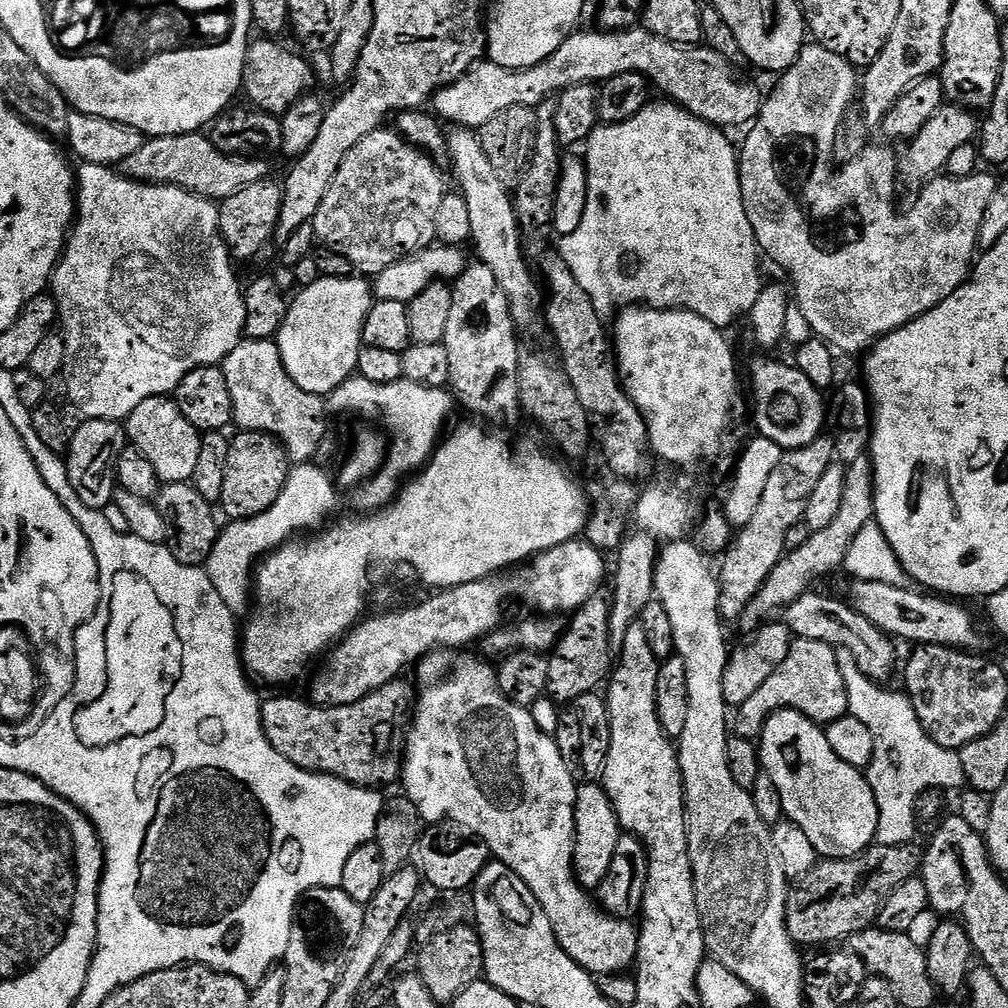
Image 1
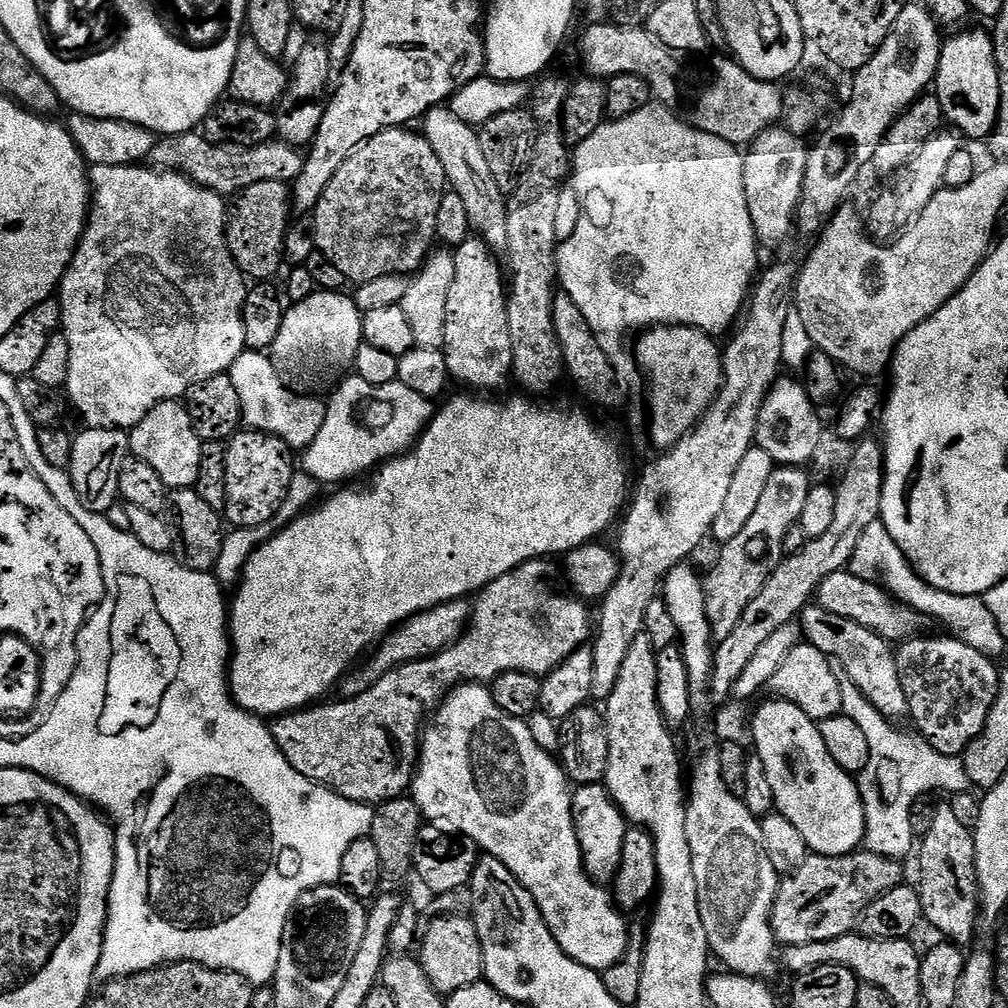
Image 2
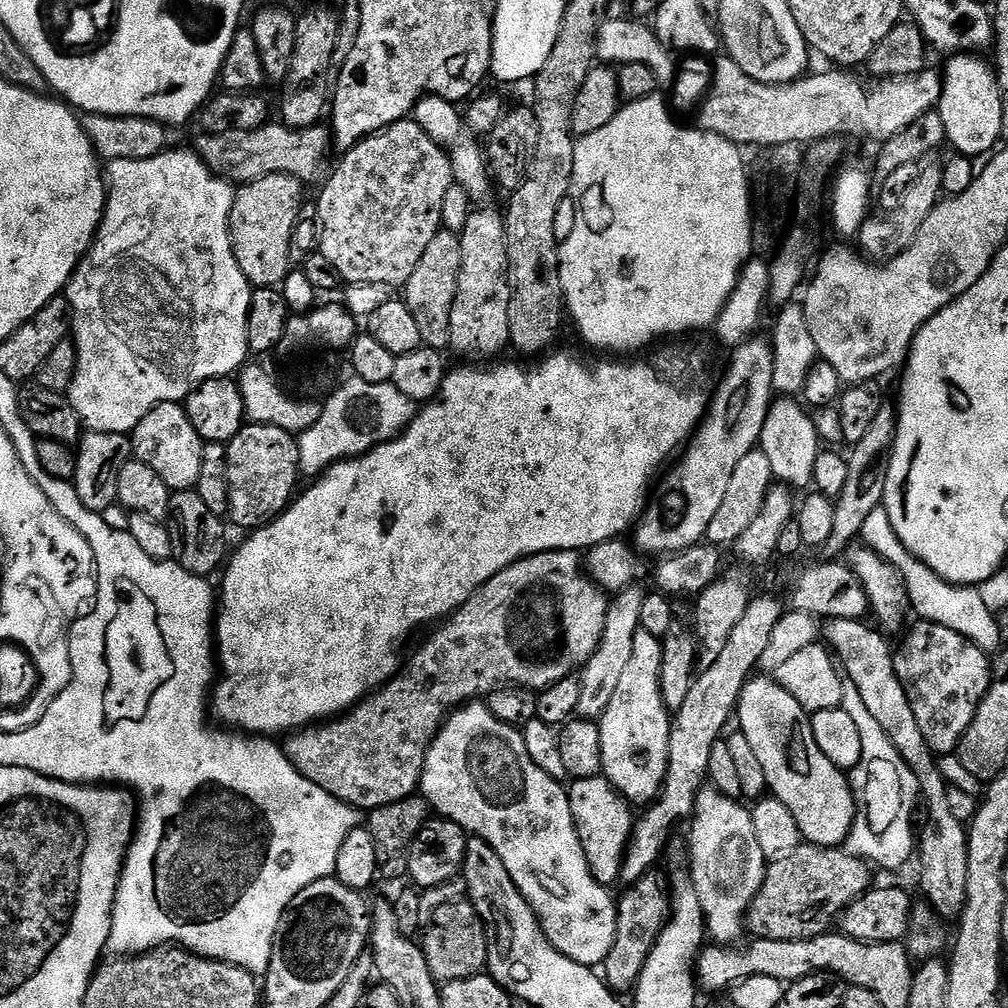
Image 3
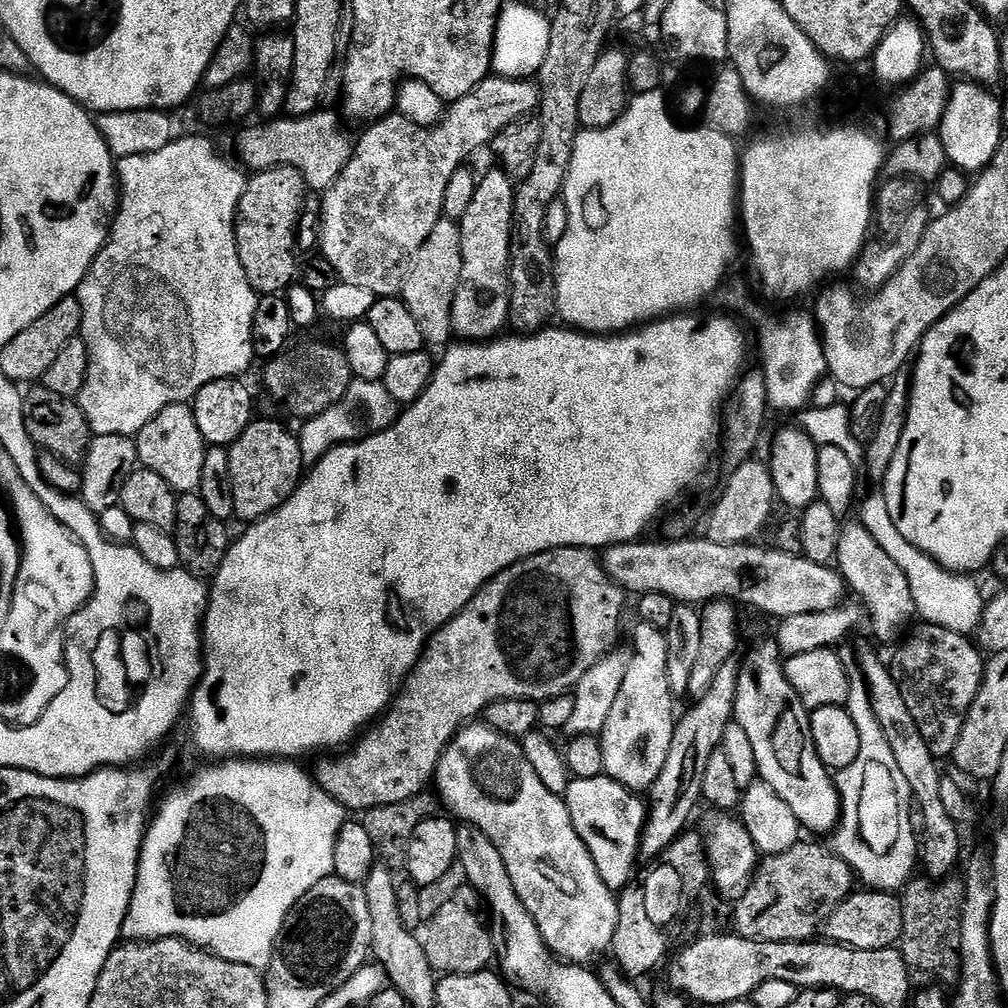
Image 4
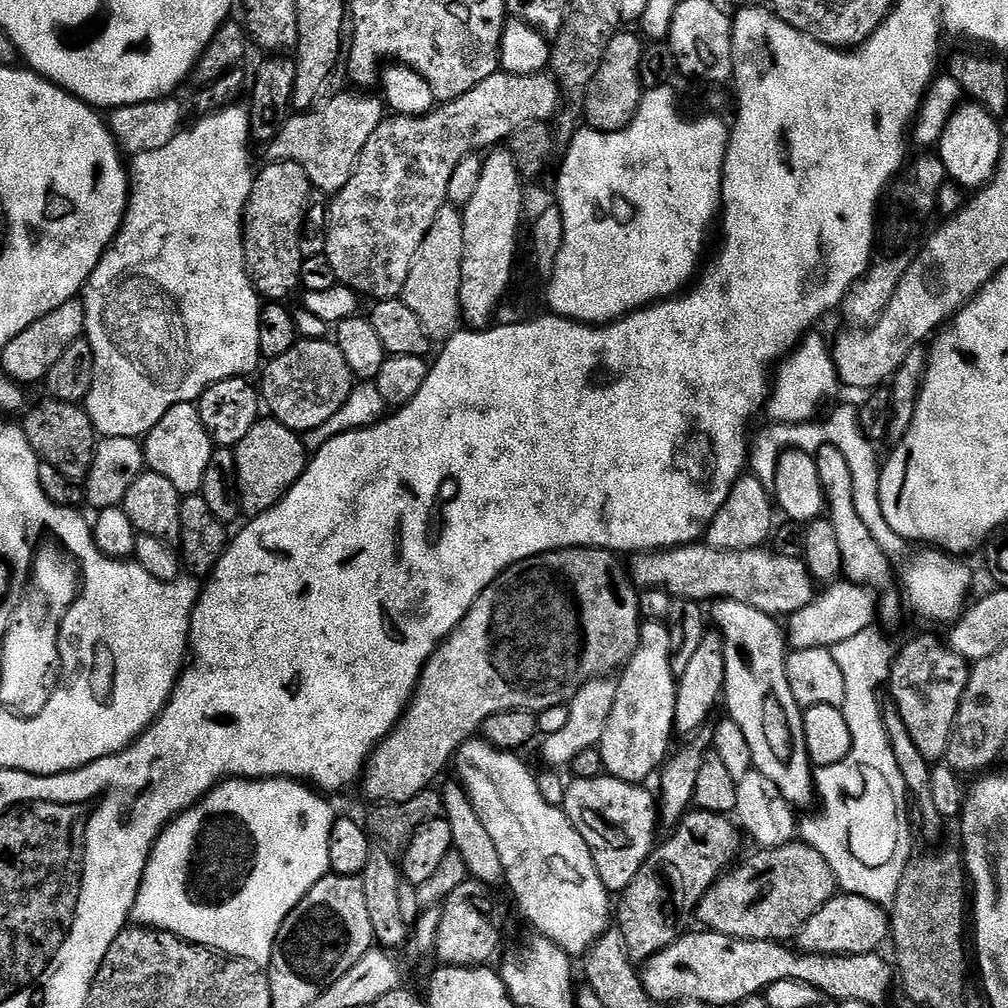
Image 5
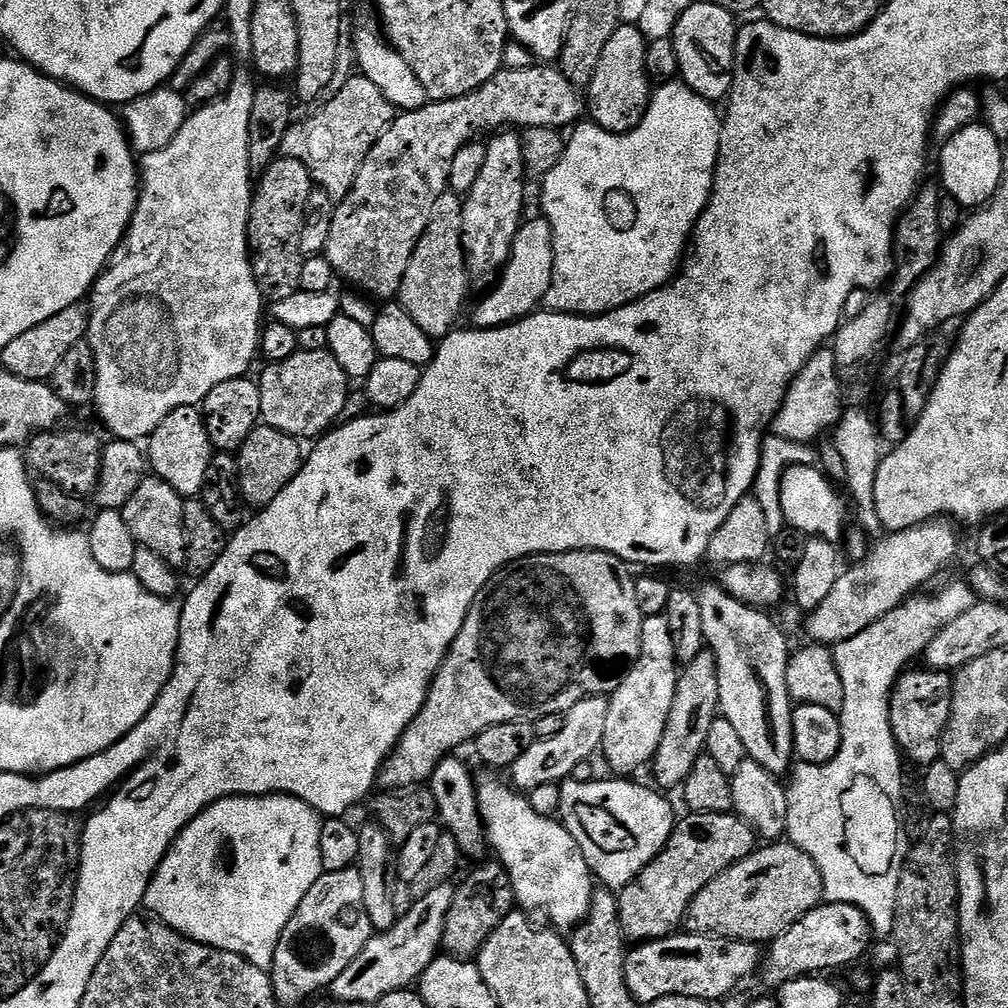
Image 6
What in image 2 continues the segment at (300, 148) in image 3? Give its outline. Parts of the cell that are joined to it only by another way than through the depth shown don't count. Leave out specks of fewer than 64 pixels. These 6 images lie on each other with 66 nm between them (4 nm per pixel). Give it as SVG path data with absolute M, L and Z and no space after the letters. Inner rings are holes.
M193 130L157 139L147 163L157 170L178 172L198 186L208 188L222 197L232 198L254 186L254 182L273 180L291 185L302 172L304 158L305 153L301 149L279 138L264 144L215 144L199 131Z

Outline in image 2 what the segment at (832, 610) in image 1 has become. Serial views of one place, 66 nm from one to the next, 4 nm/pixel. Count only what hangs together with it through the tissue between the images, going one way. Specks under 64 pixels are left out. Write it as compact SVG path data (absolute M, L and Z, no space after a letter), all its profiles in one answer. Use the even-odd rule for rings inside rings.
M819 602L809 603L808 607L800 613L798 623L803 639L822 650L829 658L840 659L839 667L844 667L843 675L858 686L858 690L872 703L884 716L889 718L902 718L908 716L908 703L906 694L902 694L902 682L898 678L896 665L896 652L893 645L883 640L876 632L866 630L866 626L858 626L850 618L842 618L839 614L832 614Z

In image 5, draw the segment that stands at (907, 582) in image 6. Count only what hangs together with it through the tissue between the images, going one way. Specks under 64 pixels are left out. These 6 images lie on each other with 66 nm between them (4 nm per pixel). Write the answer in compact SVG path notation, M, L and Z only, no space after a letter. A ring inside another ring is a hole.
M832 582L828 588L819 593L810 606L802 606L793 616L786 620L786 640L795 650L814 650L826 648L833 650L854 634L862 634L862 630L873 627L877 623L877 593L869 587L849 582Z

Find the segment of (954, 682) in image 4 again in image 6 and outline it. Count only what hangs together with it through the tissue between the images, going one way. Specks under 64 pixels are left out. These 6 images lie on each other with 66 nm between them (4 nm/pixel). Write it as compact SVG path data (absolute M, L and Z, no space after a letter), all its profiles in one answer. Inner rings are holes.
M927 666L916 667L909 667L900 673L895 686L892 687L892 699L888 701L888 709L892 733L896 739L896 745L900 747L903 759L913 760L914 763L920 764L919 766L927 766L940 759L940 739L950 718L953 677L947 672L939 672Z

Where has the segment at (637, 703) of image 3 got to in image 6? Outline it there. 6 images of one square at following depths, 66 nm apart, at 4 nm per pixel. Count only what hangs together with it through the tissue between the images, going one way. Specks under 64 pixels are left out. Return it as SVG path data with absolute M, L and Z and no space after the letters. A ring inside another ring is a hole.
M646 616L642 622L642 650L634 667L624 675L615 692L611 693L606 714L606 734L602 745L602 756L608 759L608 764L616 774L634 774L640 767L651 765L656 757L658 742L662 742L662 730L666 730L666 718L670 718L670 706L674 702L674 690L678 665L674 638L670 626L663 616Z

